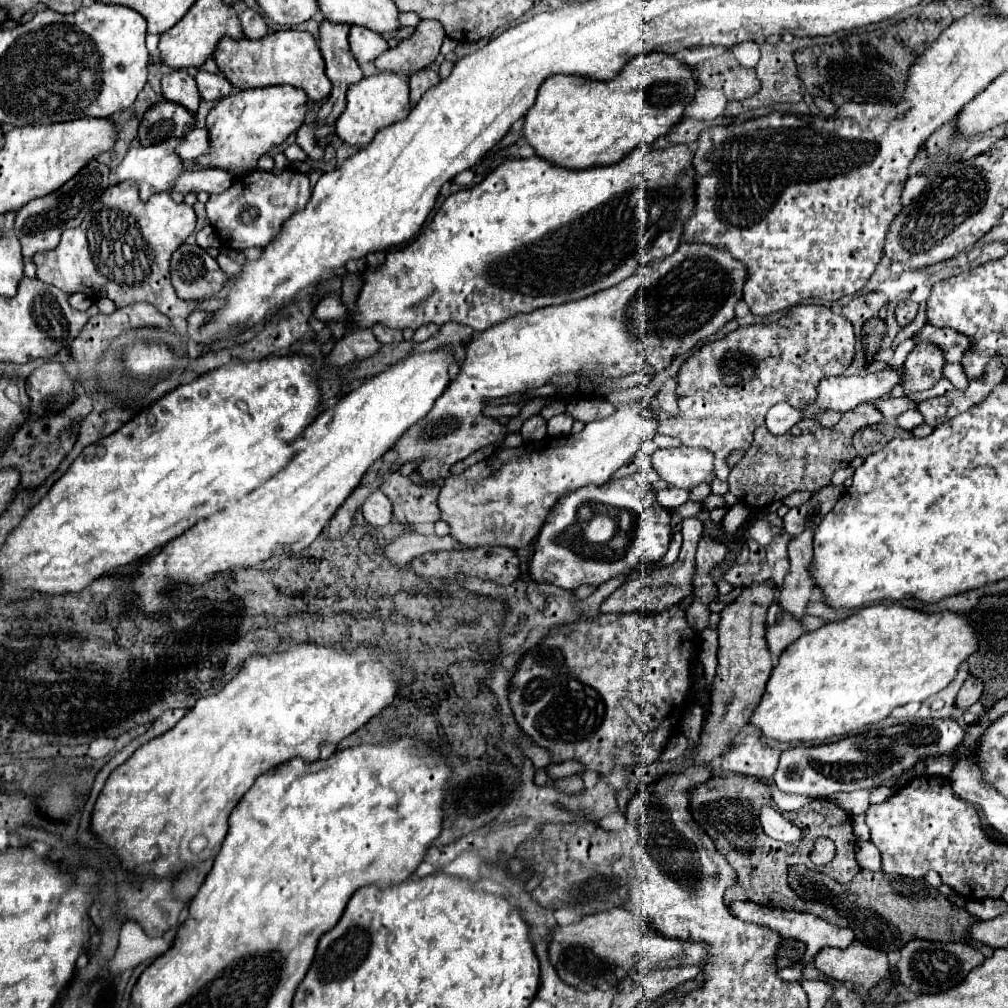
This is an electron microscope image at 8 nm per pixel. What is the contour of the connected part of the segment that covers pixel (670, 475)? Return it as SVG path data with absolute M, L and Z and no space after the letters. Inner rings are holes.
M667 448L655 450L651 456L653 470L669 484L677 488L691 488L713 474L713 458L707 450L699 448Z

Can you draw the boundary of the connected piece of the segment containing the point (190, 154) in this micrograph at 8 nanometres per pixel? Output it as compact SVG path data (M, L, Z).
M193 128L177 146L175 154L181 156L181 160L193 160L197 154L207 152L207 130L205 128Z

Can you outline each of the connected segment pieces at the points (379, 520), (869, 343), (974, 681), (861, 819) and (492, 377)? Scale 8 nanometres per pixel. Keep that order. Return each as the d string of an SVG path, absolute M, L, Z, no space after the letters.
M375 490L369 494L369 498L361 506L361 512L363 512L365 522L369 522L371 526L385 526L393 520L391 518L391 502L381 490Z
M869 318L865 324L863 324L863 348L865 348L865 354L867 354L867 360L871 360L871 356L879 350L881 342L883 342L883 336L885 336L885 320L881 318Z
M971 676L971 678L967 678L967 680L965 680L963 688L959 690L957 704L959 704L959 708L963 708L963 710L965 710L965 708L969 708L971 704L979 702L979 700L981 700L981 696L983 696L983 682L981 682L979 678Z
M859 814L853 818L853 832L859 840L869 840L869 828L865 824L865 814Z
M681 242L677 252L667 258L653 260L645 266L639 266L633 276L627 280L591 294L581 300L571 300L557 306L537 308L527 314L517 314L507 318L501 324L485 330L477 340L471 340L467 346L467 358L461 366L459 376L449 388L439 396L433 410L419 420L403 438L393 446L399 452L399 462L405 464L419 456L425 456L419 472L425 480L445 478L449 476L449 468L465 460L471 452L487 446L487 444L501 444L505 438L505 426L501 426L493 418L485 418L481 414L485 398L509 396L521 390L531 390L549 382L553 374L571 374L571 372L585 372L591 374L597 364L601 364L603 374L611 378L621 378L635 372L657 374L659 370L667 368L671 360L679 354L689 352L701 340L715 334L725 322L735 318L735 306L743 298L743 286L747 282L745 266L735 260L727 250L715 250L709 244L689 244Z

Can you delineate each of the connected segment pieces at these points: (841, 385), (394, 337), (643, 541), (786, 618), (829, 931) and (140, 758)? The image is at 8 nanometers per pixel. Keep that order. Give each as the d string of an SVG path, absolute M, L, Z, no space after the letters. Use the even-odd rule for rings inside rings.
M885 368L875 374L855 374L855 376L839 376L825 378L819 384L815 404L803 412L803 418L815 418L815 414L823 408L833 408L839 412L847 412L861 402L883 398L891 394L891 390L905 380L903 370Z
M373 324L373 326L371 326L371 332L375 334L375 338L377 338L381 344L391 344L391 342L401 342L401 340L403 340L401 330L385 328L383 324Z
M637 476L609 480L605 486L585 486L551 508L535 542L531 576L537 582L551 582L567 590L581 584L599 586L639 564L661 560L671 542L669 522L671 516L657 504L651 486Z
M773 602L767 610L767 620L765 620L765 640L769 652L773 656L781 656L783 650L789 644L793 644L801 634L805 634L803 618L785 612L777 602Z
M733 902L731 904L731 916L743 920L743 922L753 922L759 926L765 926L773 932L777 932L783 938L797 938L803 940L807 944L807 952L803 956L805 966L811 962L811 958L817 954L817 950L825 948L825 946L833 946L833 948L845 948L853 942L853 932L849 928L839 928L833 926L817 916L811 914L799 914L799 912L787 912L787 910L775 910L775 908L767 908L767 906L759 906L753 902Z
M301 642L287 652L251 656L221 692L199 698L175 728L143 744L125 764L111 772L95 804L91 830L117 850L127 870L155 874L157 878L179 874L183 868L211 858L223 844L231 810L261 774L297 756L307 762L317 760L323 744L337 744L353 734L385 710L395 694L411 684L413 678L415 674L403 664L397 652L379 650L379 646L371 646L369 642L347 648L339 642Z

